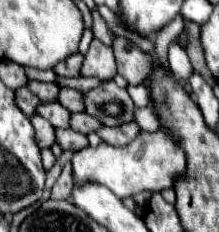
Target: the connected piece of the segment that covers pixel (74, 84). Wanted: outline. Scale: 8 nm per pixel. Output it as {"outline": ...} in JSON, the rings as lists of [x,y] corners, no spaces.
{"outline":[[[60,77],[60,87],[70,87],[70,89],[76,89],[76,91],[80,91],[80,93],[86,93],[86,91],[90,91],[90,89],[94,89],[96,85],[100,85],[102,81],[98,81],[98,79],[94,79],[94,77],[90,77],[90,79],[86,79],[86,77],[76,77],[76,79],[66,79],[66,77]]]}

